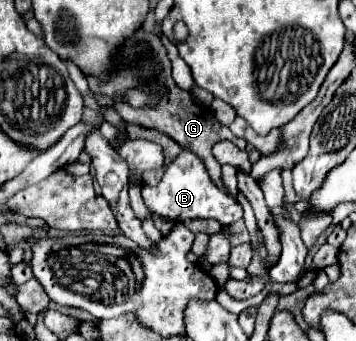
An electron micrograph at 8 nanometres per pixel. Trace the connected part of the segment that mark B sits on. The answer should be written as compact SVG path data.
M188 149L166 167L162 181L156 187L142 185L142 197L152 213L162 215L174 223L180 219L216 219L222 225L232 225L242 219L242 207L212 183L204 163Z

